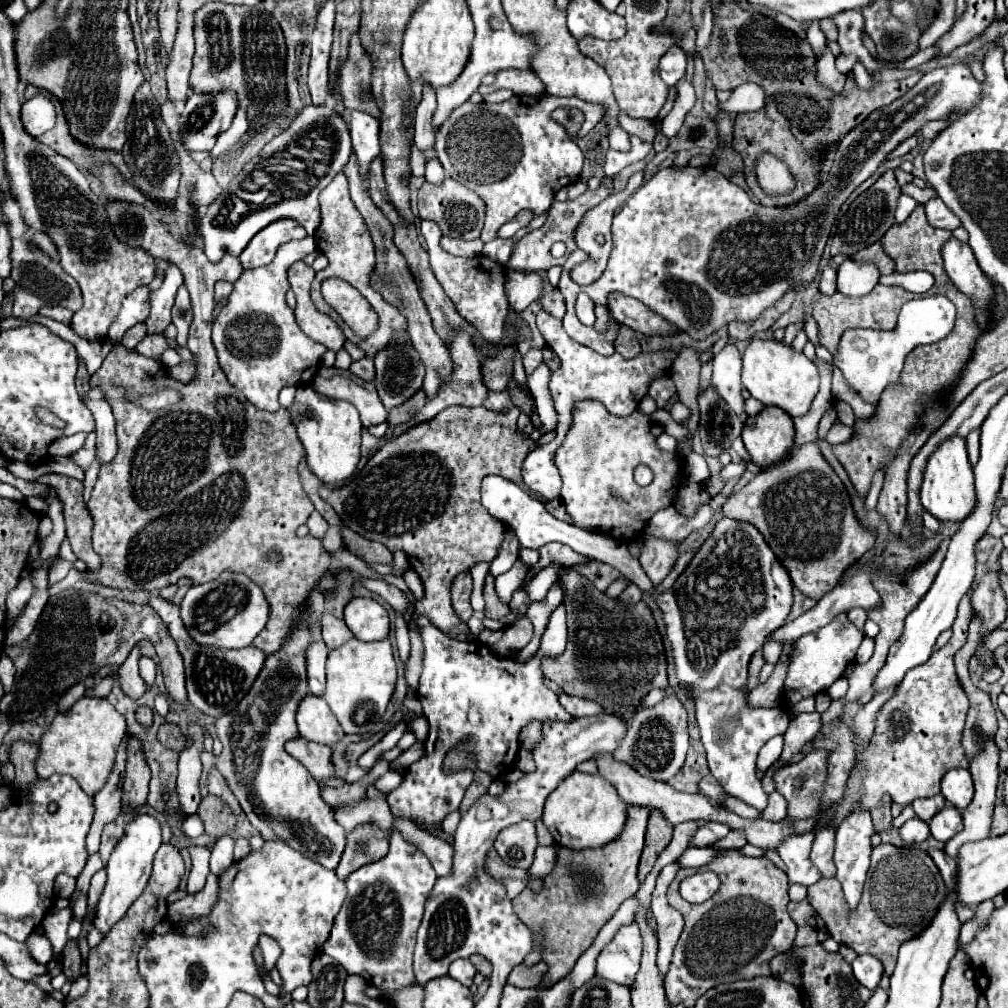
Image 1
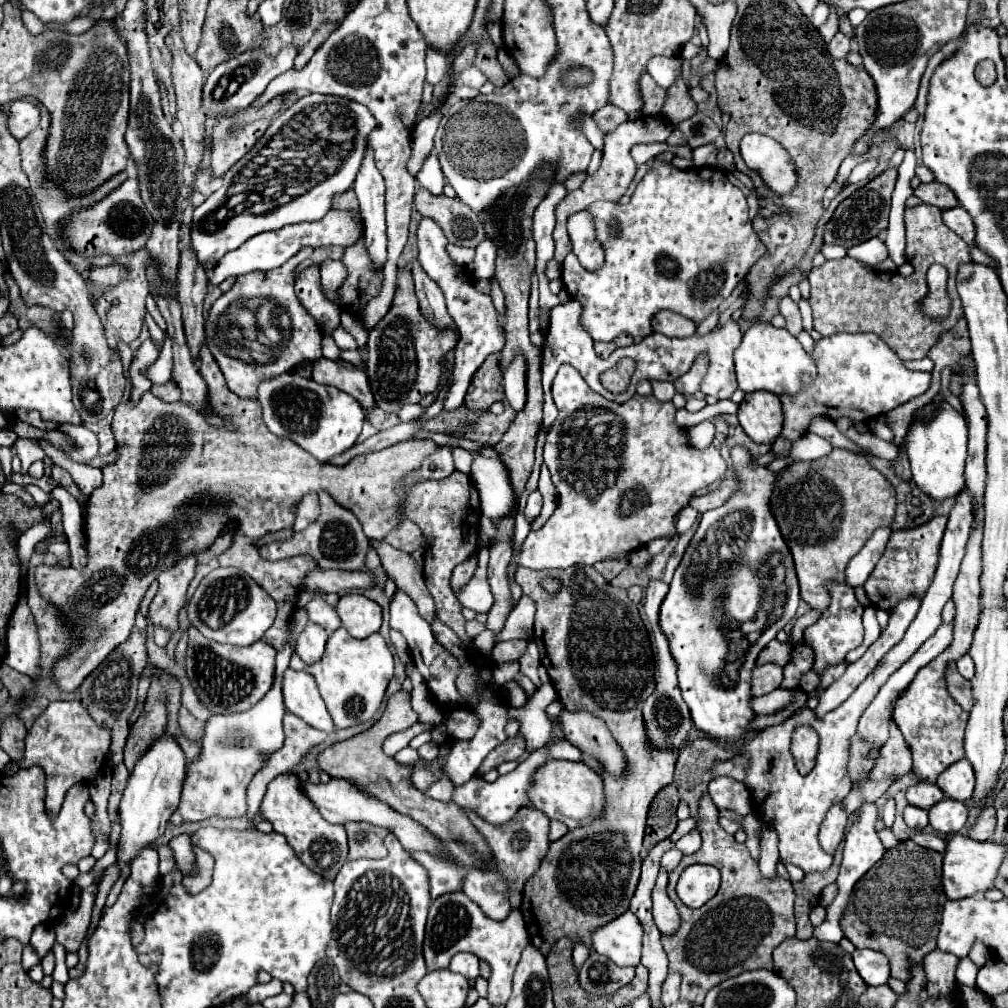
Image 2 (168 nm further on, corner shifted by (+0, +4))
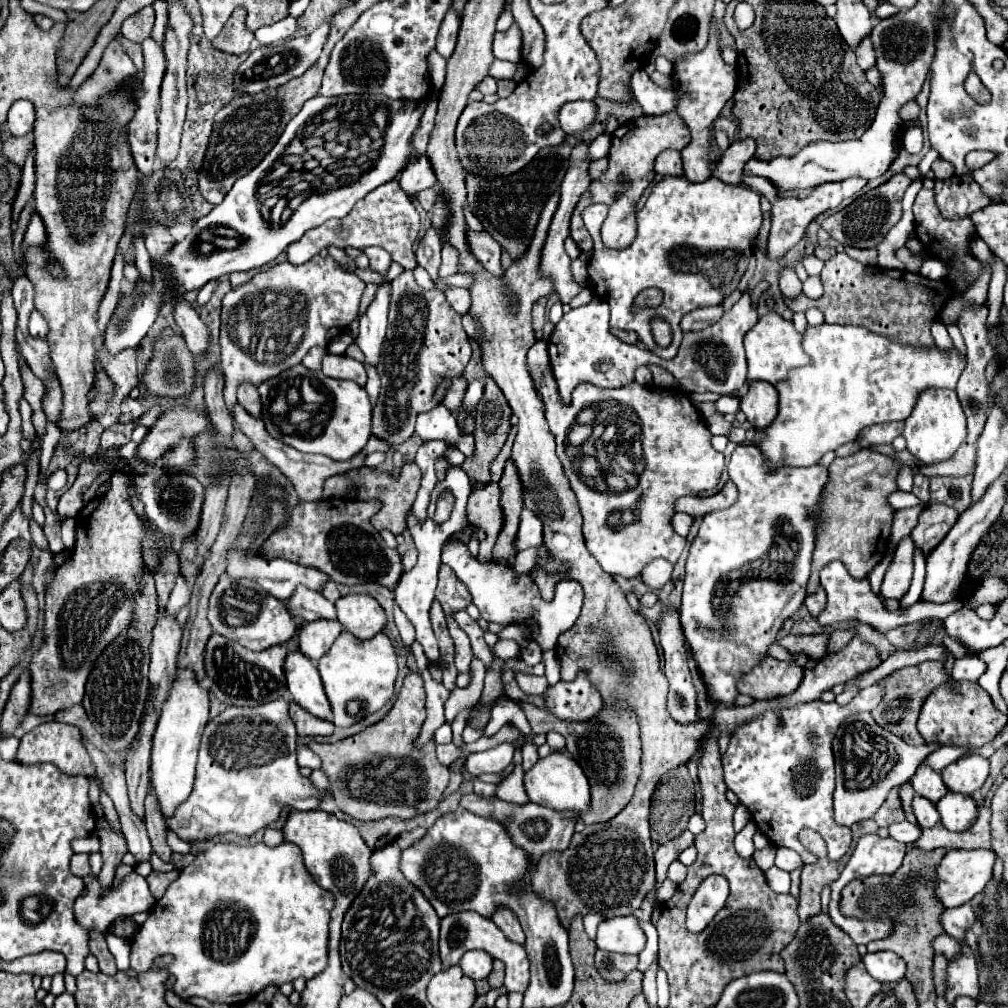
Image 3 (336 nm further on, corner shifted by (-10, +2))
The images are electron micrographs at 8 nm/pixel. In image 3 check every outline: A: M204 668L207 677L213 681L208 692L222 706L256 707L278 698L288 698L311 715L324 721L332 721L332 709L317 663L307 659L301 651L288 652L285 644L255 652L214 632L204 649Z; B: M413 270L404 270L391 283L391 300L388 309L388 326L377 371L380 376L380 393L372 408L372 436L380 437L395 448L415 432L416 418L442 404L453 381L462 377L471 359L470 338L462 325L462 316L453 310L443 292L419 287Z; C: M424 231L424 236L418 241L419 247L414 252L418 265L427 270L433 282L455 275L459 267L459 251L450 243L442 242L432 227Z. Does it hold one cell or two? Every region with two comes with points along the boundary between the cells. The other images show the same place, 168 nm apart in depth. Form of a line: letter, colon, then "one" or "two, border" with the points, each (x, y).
A: two, border (288, 652), (284, 658), (283, 669), (285, 684), (290, 698)
B: one
C: two, border (442, 242), (441, 262), (438, 268), (438, 275), (440, 277)

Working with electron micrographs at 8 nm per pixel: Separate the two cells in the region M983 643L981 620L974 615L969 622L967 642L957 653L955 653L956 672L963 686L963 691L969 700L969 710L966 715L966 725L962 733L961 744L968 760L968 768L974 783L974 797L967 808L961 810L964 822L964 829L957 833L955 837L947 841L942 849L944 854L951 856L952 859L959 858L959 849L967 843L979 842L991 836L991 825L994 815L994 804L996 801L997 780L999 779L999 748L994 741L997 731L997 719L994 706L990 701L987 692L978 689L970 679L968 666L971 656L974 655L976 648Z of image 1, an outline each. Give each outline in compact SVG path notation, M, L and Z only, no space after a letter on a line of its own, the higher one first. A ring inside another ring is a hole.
M974 615L969 622L967 642L965 645L963 645L963 647L961 647L961 649L959 649L959 651L957 651L957 653L955 653L956 672L959 681L963 686L963 691L965 691L965 694L967 694L967 698L969 700L969 710L966 715L966 725L963 730L961 740L961 744L965 751L965 756L968 762L971 762L973 757L981 752L984 747L984 743L988 742L988 740L994 740L995 732L998 729L998 723L995 717L996 712L990 701L990 696L987 694L987 692L978 689L978 687L972 683L972 679L969 677L969 660L971 659L971 656L974 655L976 648L978 648L981 643L983 643L981 620Z
M988 740L984 743L984 747L978 755L973 757L971 762L968 762L968 768L974 783L974 797L971 804L967 808L961 810L961 816L964 822L964 829L957 833L955 837L947 841L947 844L942 849L944 854L951 856L952 859L959 858L959 849L967 843L979 842L986 837L991 836L991 825L994 815L994 804L996 801L997 780L999 779L999 748L994 740Z

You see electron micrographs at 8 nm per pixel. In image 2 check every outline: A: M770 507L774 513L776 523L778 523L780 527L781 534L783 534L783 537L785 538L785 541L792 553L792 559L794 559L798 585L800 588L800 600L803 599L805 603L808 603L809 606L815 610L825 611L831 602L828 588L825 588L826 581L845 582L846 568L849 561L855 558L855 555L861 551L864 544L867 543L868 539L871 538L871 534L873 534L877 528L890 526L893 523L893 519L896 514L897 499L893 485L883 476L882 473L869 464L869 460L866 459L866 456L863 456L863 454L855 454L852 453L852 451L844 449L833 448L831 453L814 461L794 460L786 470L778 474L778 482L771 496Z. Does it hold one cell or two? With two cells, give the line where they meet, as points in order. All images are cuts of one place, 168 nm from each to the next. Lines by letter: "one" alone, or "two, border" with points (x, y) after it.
A: one

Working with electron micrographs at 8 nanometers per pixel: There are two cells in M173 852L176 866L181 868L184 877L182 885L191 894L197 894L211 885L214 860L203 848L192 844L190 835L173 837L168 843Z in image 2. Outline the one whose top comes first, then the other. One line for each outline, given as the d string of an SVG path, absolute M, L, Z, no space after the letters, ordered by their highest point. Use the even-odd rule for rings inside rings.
M179 835L173 837L168 843L173 852L176 866L181 868L183 874L194 872L196 859L192 853L192 842L190 835Z
M192 844L192 853L196 859L194 872L184 874L182 885L191 894L197 894L211 885L214 872L214 860L203 848Z

